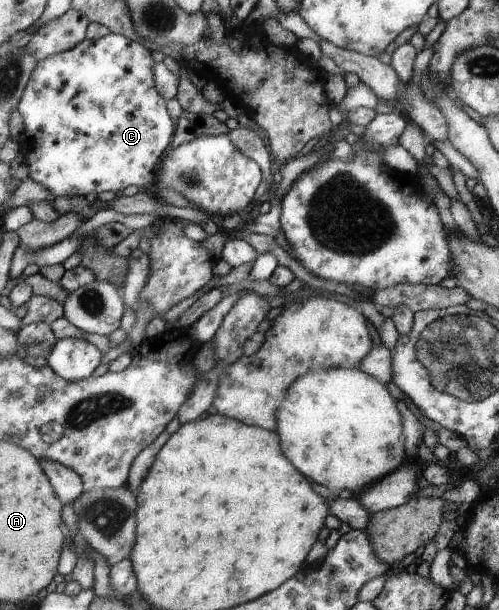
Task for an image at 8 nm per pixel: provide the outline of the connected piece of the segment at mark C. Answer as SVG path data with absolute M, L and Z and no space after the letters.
M113 32L96 40L85 38L69 51L50 55L47 59L38 61L38 65L26 85L25 95L22 96L22 101L19 104L19 113L23 116L25 125L24 132L19 140L21 142L21 153L24 155L24 163L29 170L28 178L41 183L45 189L51 191L54 197L65 195L69 195L69 197L73 197L73 195L86 196L91 191L95 191L95 193L113 191L115 193L119 189L123 190L125 187L129 187L129 185L149 187L155 181L155 173L159 169L161 155L169 147L173 131L175 131L173 119L171 119L171 115L167 111L167 105L165 105L167 101L155 87L153 75L155 64L151 56L151 50L143 42L131 41L131 38Z

